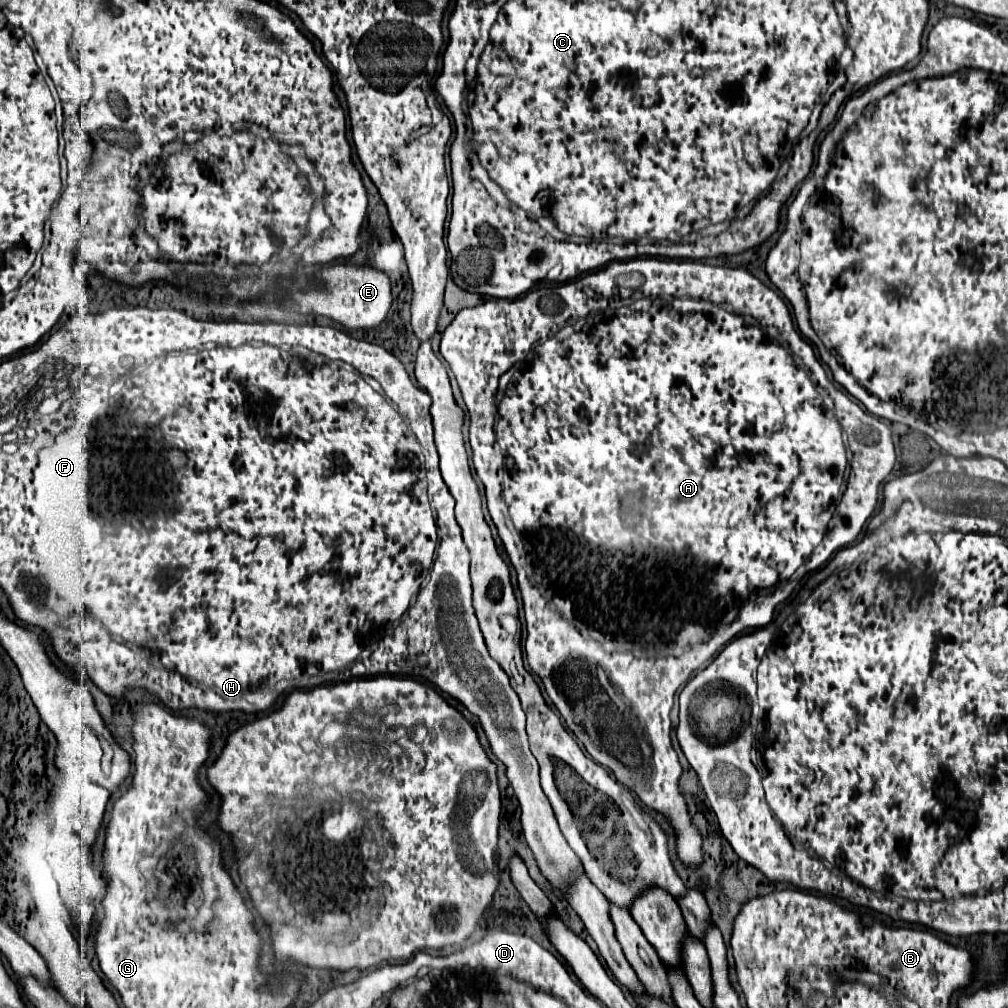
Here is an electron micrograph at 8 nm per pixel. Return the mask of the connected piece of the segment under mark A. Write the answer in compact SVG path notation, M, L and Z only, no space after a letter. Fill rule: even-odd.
M654 257L630 259L630 261L616 261L616 263L610 263L608 267L600 269L600 271L596 271L596 273L592 271L592 273L584 275L584 277L578 279L578 281L570 281L570 283L564 283L564 285L546 283L546 285L542 285L542 287L538 287L538 289L528 291L524 297L510 299L510 301L509 299L488 299L484 301L484 303L476 305L476 307L462 309L462 311L454 317L454 321L446 327L446 331L444 331L442 341L440 341L440 353L442 353L442 357L444 357L444 359L450 363L450 367L452 367L452 373L454 373L454 377L456 377L456 381L458 381L458 387L460 387L460 391L462 391L462 397L464 397L464 403L466 403L466 409L468 409L468 415L470 415L468 433L470 433L470 447L472 447L472 463L474 463L476 475L478 475L480 481L484 483L488 513L490 513L490 517L492 517L492 521L494 521L494 525L496 525L496 529L498 529L498 535L500 535L500 539L502 539L502 545L504 545L504 549L508 551L510 561L512 561L512 565L514 565L514 569L516 569L516 573L518 573L518 587L520 587L522 601L524 601L526 629L528 629L528 637L526 637L526 659L528 659L528 665L530 665L532 673L540 677L540 681L542 681L542 685L544 685L548 697L550 697L552 703L554 703L554 707L556 707L558 713L564 717L568 729L582 741L582 745L584 745L586 751L592 755L592 759L594 759L596 763L600 763L602 767L610 769L610 773L612 773L622 785L626 785L628 789L632 789L632 791L640 797L640 801L642 801L644 805L648 805L650 809L656 809L656 811L664 813L664 815L670 819L670 823L674 825L674 829L676 829L676 835L678 835L678 855L680 855L680 859L682 859L686 865L700 865L700 863L702 863L702 851L700 851L700 847L702 847L702 837L700 837L698 829L692 825L692 821L690 821L690 817L688 817L688 811L686 811L686 801L684 801L684 797L682 797L680 791L678 791L678 779L680 779L680 775L682 775L682 767L680 767L680 763L678 763L676 751L672 749L672 723L670 719L672 703L674 703L674 693L678 691L680 685L684 685L684 683L690 679L690 675L692 675L694 671L698 671L702 665L706 665L706 663L716 655L716 651L720 651L734 635L738 635L740 629L744 631L744 629L748 629L748 627L766 627L766 625L772 621L772 617L774 617L774 609L792 595L806 573L820 569L824 563L830 561L830 557L832 557L838 549L842 549L842 547L846 547L848 543L854 543L854 541L858 539L862 527L866 525L866 521L874 515L874 511L876 511L876 507L878 507L880 485L886 481L886 477L890 475L890 471L892 471L892 467L894 467L894 463L896 463L896 451L894 451L890 427L884 425L884 423L882 423L880 419L876 419L874 415L864 413L862 407L860 407L856 401L852 401L848 395L844 395L844 393L838 391L836 387L834 387L834 407L836 407L836 415L826 407L826 401L824 401L822 393L816 389L816 383L822 385L826 391L832 391L832 389L830 389L832 385L828 383L828 377L826 377L822 365L816 361L812 347L810 347L810 345L802 339L802 335L794 329L792 316L788 307L786 307L786 303L784 303L782 297L778 297L768 285L764 285L760 279L756 279L754 275L750 275L748 271L744 271L744 269L740 269L740 267L736 267L736 269L730 269L730 267L712 267L712 265L694 263L694 261L666 261L666 259L654 259ZM632 271L642 273L644 279L646 279L644 285L638 289L644 297L634 299L634 303L622 305L622 307L620 307L620 305L608 305L608 303L614 299L614 295L620 293L620 287L616 285L614 279L616 279L618 275L622 275L622 273L632 273ZM516 361L520 361L520 363L526 361L526 375L524 375L524 377L516 377L516 381L510 382L508 385L509 388L505 394L506 396L504 396L502 401L497 405L498 421L495 425L494 435L494 433L492 433L492 423L494 423L494 419L496 419L494 393L496 393L496 387L498 387L498 379L500 379L500 375L506 373ZM840 425L842 425L842 429L848 433L848 441L850 441L850 451L852 451L852 461L850 461L850 465L852 465L852 477L850 477L850 483L846 485L846 491L844 491L844 495L842 495L842 499L840 499L840 503L838 503L838 507L836 507L836 501L838 501L838 497L840 497L840 487L842 487L842 483L844 483L844 471L846 471L846 467L848 467L846 445L844 445L844 441L842 441L842 429L840 429ZM504 501L506 501L506 505L508 505L510 519L512 519L514 527L516 527L520 533L514 531L514 527L506 525L506 519L504 519ZM540 585L542 585L544 593L550 593L550 603L548 603L548 597L546 597L546 595L540 595ZM570 659L594 661L594 663L600 665L604 671L586 671L586 663L570 663ZM616 689L618 689L618 695L622 695L622 699L616 701L616 705L614 705L614 691L616 691ZM638 721L644 725L644 743L642 743L642 745L638 745Z

